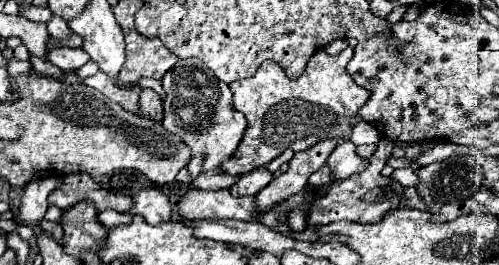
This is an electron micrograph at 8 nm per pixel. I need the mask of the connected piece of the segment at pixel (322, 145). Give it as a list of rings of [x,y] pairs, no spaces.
[[[338,140],[318,142],[316,146],[312,146],[312,150],[294,154],[294,158],[288,162],[288,170],[280,178],[274,178],[264,190],[260,190],[260,194],[256,196],[256,210],[268,210],[268,206],[276,206],[280,198],[288,198],[288,194],[296,194],[296,190],[302,190],[308,182],[308,176],[316,172],[336,148],[336,142]]]

